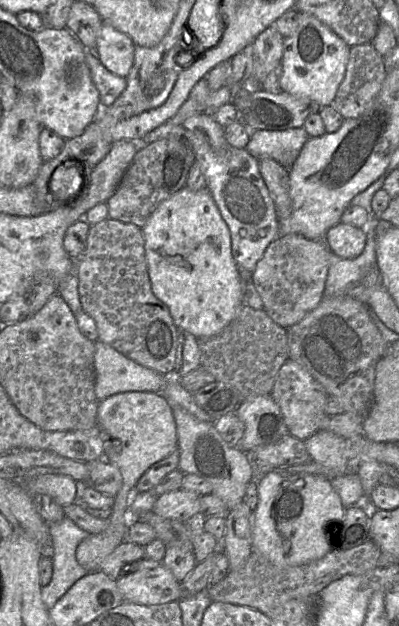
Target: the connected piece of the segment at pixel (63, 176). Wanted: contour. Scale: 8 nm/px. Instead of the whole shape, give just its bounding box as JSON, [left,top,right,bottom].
[50,160,84,201]

